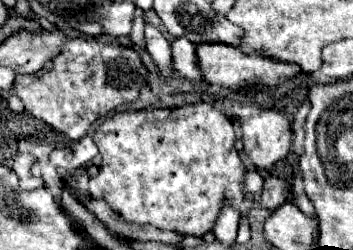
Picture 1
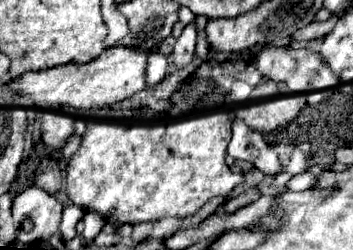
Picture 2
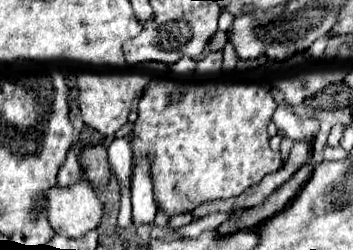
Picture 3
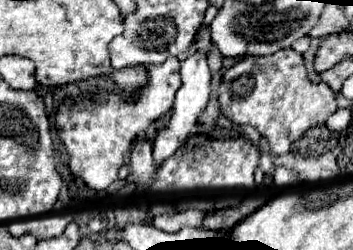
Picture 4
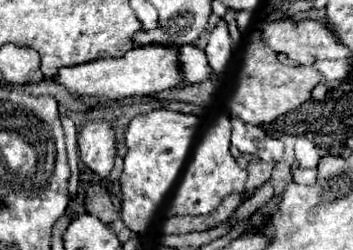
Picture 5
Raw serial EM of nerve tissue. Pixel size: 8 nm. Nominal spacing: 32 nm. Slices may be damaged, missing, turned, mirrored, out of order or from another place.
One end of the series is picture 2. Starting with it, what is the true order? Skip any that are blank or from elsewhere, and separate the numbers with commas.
2, 5, 1, 3, 4

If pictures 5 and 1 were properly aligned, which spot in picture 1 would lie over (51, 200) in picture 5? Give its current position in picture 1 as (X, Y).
(322, 190)

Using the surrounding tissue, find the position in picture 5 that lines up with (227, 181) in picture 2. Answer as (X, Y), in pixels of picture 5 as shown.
(238, 178)

